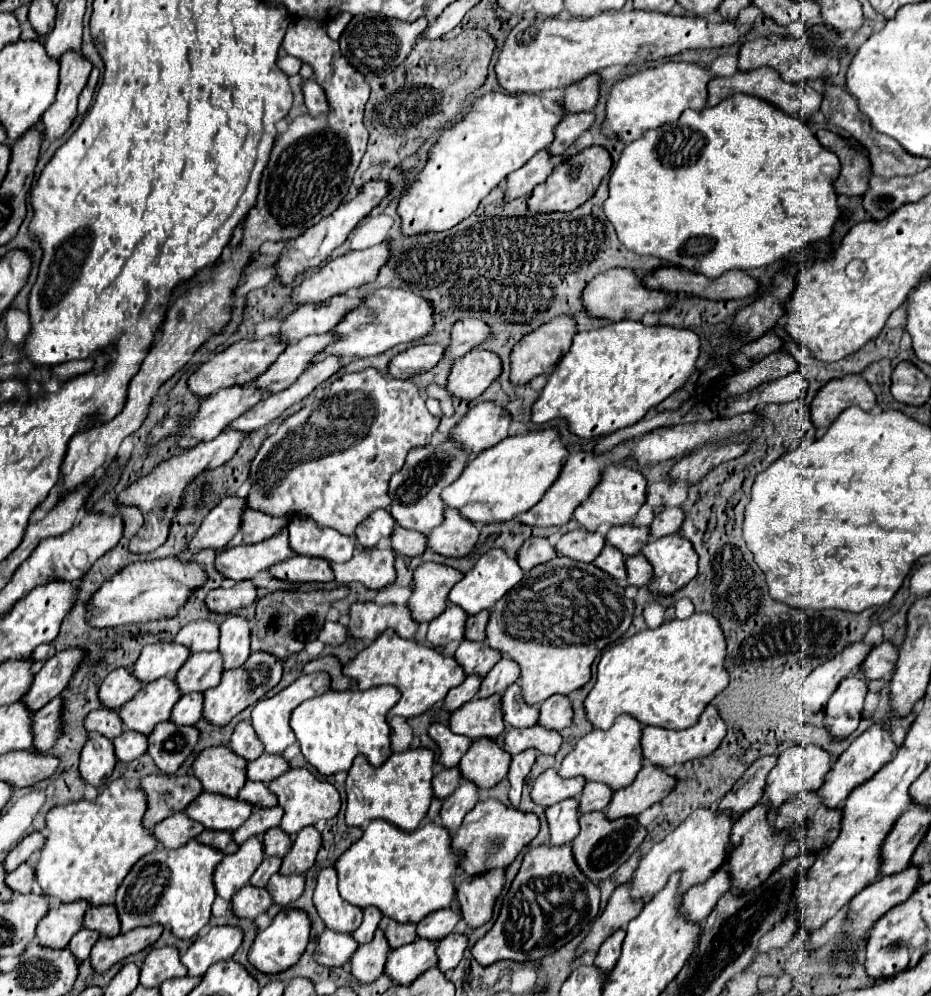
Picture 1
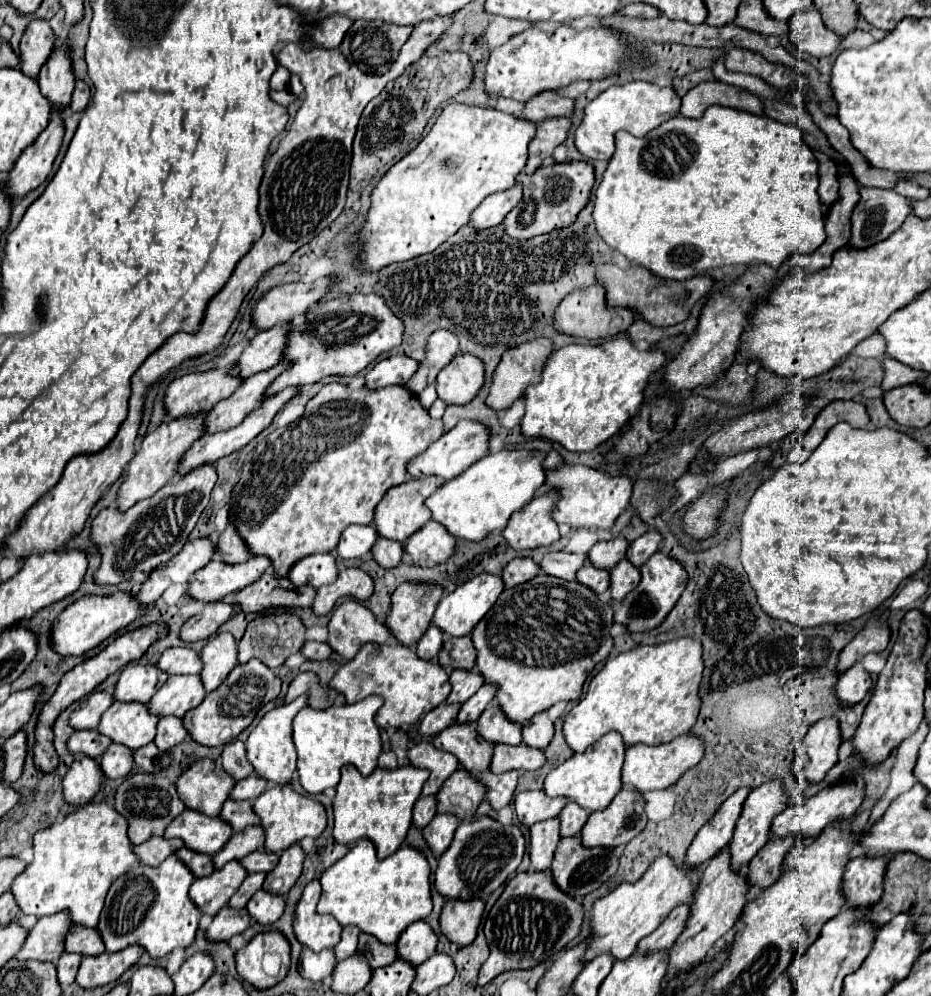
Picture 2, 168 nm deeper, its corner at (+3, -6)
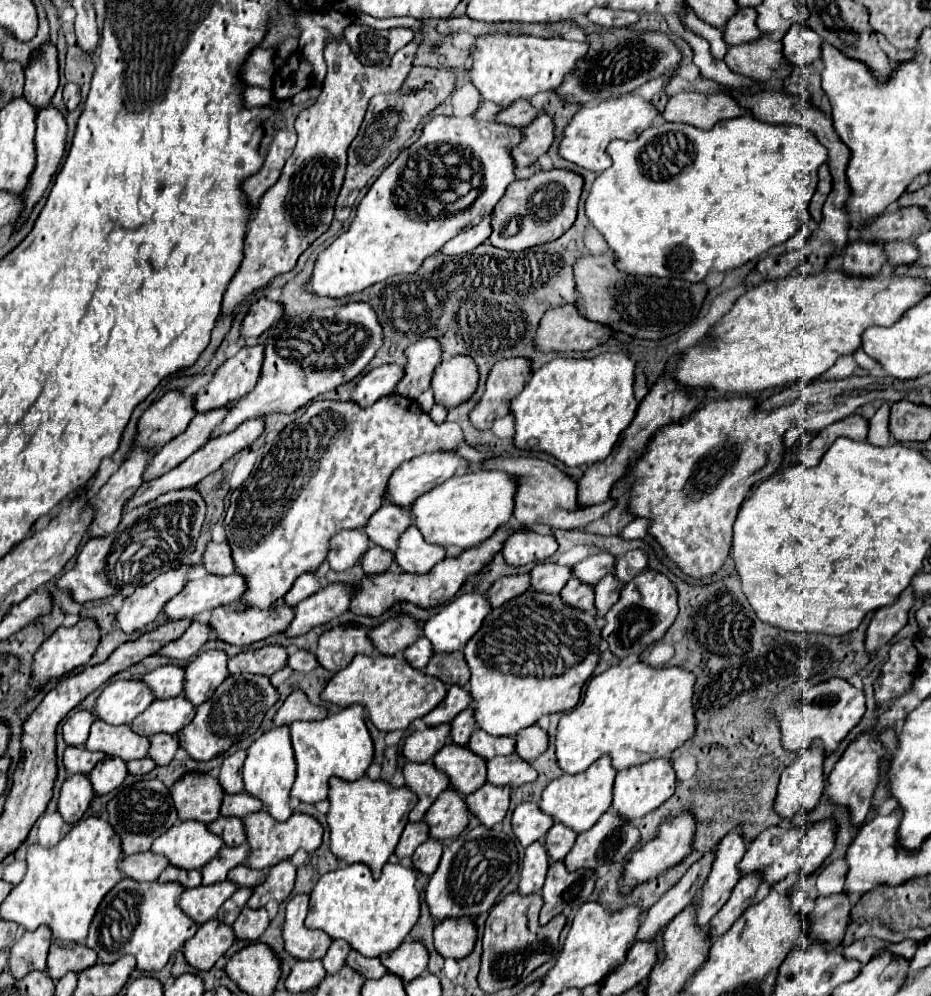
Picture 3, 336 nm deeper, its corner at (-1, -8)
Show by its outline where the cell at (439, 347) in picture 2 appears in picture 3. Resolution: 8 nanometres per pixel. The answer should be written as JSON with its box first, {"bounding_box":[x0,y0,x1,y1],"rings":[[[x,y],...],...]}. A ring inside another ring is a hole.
{"bounding_box":[397,340,441,400],"rings":[[[417,340],[407,350],[407,364],[405,364],[405,376],[401,384],[397,384],[397,394],[407,396],[411,400],[417,400],[421,392],[431,388],[431,378],[441,364],[441,342],[439,340]]]}

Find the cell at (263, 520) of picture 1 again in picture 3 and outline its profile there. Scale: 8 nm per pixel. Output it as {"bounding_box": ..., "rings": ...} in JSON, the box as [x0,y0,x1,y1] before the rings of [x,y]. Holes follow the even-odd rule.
{"bounding_box":[203,542,235,576],"rings":[[[209,542],[205,554],[203,554],[203,564],[211,574],[219,576],[229,576],[235,572],[235,564],[231,558],[231,548],[229,542]]]}

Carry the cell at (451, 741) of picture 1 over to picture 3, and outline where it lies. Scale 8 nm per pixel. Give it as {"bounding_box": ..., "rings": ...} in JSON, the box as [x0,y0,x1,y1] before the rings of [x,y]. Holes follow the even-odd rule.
{"bounding_box":[403,760,449,822],"rings":[[[427,760],[427,764],[407,762],[403,766],[403,774],[405,774],[405,784],[419,796],[417,806],[409,814],[409,820],[417,822],[425,816],[435,798],[449,786],[449,776],[445,776],[439,768],[435,768],[431,760]]]}

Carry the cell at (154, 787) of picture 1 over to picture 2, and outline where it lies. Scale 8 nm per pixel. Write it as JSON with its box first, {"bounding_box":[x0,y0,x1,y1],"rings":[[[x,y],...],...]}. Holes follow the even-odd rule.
{"bounding_box":[115,772,185,844],"rings":[[[145,772],[131,774],[123,780],[123,784],[115,792],[115,810],[127,820],[129,824],[127,834],[133,844],[141,844],[151,836],[161,836],[169,826],[169,822],[185,810],[185,804],[177,796],[175,784],[171,784],[167,778],[161,776],[151,778],[151,776],[155,774],[145,774]]]}

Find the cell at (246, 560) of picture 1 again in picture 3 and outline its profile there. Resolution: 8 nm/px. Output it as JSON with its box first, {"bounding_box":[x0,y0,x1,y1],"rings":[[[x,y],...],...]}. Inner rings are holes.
{"bounding_box":[163,574,245,620],"rings":[[[207,574],[199,580],[187,582],[187,586],[173,596],[163,612],[169,620],[193,618],[205,610],[213,610],[221,604],[235,604],[245,594],[245,578],[241,574],[213,576]]]}

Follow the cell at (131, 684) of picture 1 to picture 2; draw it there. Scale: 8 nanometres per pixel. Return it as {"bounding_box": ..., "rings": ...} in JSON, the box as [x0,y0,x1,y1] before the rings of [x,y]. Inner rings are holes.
{"bounding_box":[69,692,113,730],"rings":[[[93,692],[85,698],[81,698],[81,704],[73,714],[69,716],[69,724],[75,730],[95,730],[101,714],[107,710],[107,706],[113,704],[113,698],[109,692]]]}

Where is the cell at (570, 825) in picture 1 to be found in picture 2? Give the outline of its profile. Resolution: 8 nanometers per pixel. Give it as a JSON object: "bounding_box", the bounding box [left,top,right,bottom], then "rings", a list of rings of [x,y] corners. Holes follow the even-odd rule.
{"bounding_box":[529,818,561,872],"rings":[[[551,818],[549,822],[537,822],[531,826],[531,846],[529,846],[529,858],[531,868],[535,872],[549,870],[553,852],[561,840],[557,834],[557,818]]]}

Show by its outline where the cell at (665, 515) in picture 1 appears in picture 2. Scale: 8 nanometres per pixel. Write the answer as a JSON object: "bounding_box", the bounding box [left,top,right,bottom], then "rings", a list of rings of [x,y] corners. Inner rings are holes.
{"bounding_box":[627,530,661,568],"rings":[[[653,530],[645,532],[641,538],[637,538],[637,540],[633,540],[633,542],[629,544],[627,560],[633,562],[633,566],[641,568],[641,566],[649,560],[649,556],[657,552],[659,542],[661,542],[661,536],[659,536],[657,532],[653,532]]]}

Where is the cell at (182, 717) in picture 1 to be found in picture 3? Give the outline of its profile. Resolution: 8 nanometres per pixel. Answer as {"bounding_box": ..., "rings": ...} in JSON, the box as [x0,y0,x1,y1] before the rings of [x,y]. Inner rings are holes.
{"bounding_box":[147,732,179,766],"rings":[[[159,732],[157,736],[151,736],[151,748],[149,748],[147,756],[151,756],[157,766],[165,766],[173,760],[177,748],[179,748],[179,744],[177,744],[175,734]]]}

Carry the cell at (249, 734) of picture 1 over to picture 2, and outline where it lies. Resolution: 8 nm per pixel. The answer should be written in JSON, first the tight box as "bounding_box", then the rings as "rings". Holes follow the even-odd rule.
{"bounding_box":[221,740,253,780],"rings":[[[233,740],[223,748],[221,764],[223,764],[223,770],[231,774],[235,780],[243,780],[249,774],[253,774],[253,768],[245,758],[245,744],[241,740]]]}

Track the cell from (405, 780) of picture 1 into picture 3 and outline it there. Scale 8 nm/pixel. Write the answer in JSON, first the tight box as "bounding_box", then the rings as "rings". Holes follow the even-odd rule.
{"bounding_box":[327,776,417,876],"rings":[[[337,776],[329,780],[331,792],[329,792],[329,812],[327,822],[331,830],[331,852],[349,864],[363,862],[371,868],[373,876],[381,876],[381,868],[393,854],[399,836],[409,822],[409,812],[417,804],[417,796],[409,792],[405,786],[391,786],[385,780],[371,780],[367,776],[345,782]]]}

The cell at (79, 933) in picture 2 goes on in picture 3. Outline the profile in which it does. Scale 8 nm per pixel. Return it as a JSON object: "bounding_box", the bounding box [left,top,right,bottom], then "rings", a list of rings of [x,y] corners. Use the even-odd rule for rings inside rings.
{"bounding_box":[47,940,97,980],"rings":[[[53,940],[49,958],[47,958],[47,972],[53,976],[53,980],[59,980],[67,972],[81,972],[89,966],[97,964],[97,954],[91,948],[85,948],[85,944],[67,944],[61,940]]]}

